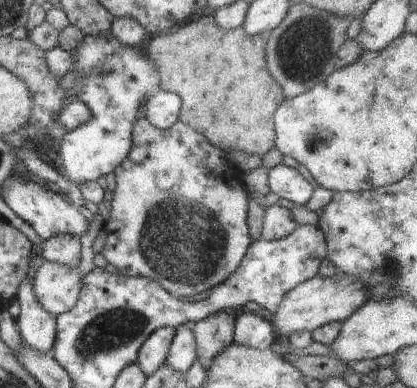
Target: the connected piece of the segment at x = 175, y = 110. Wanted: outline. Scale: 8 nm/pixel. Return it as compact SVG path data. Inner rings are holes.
M158 90L146 98L140 115L156 128L166 130L179 121L180 110L181 100L176 94Z

